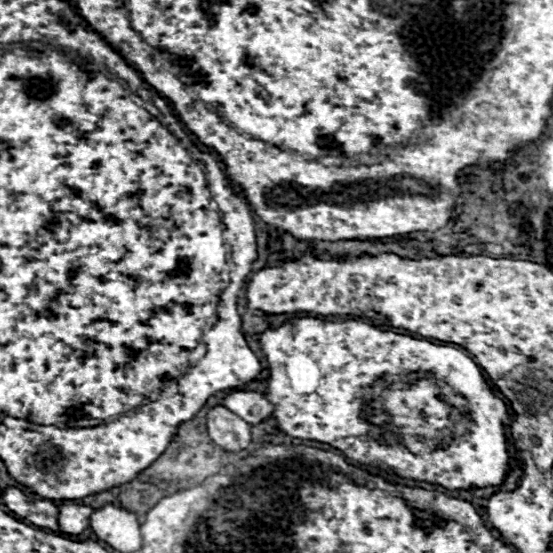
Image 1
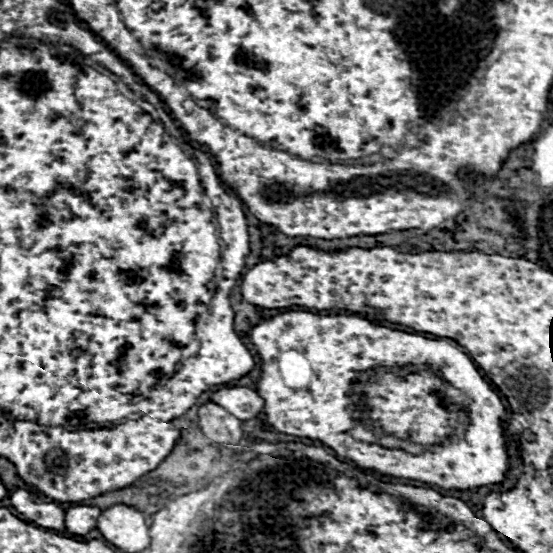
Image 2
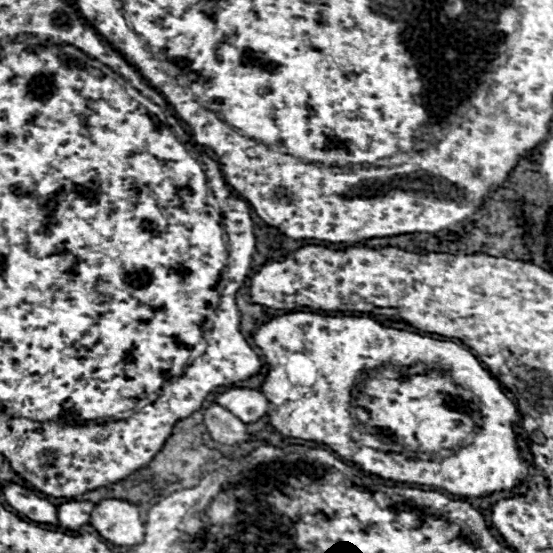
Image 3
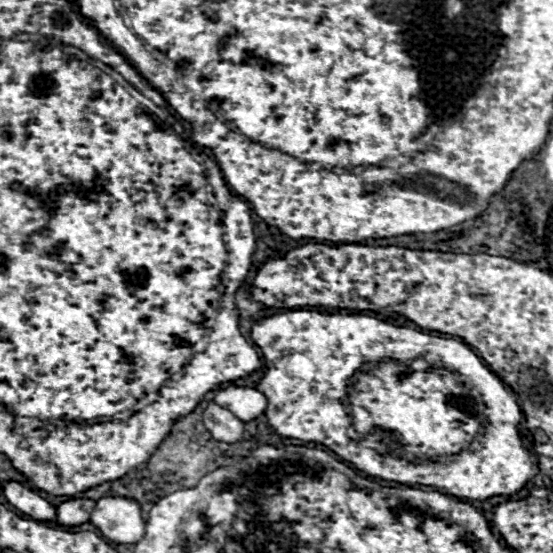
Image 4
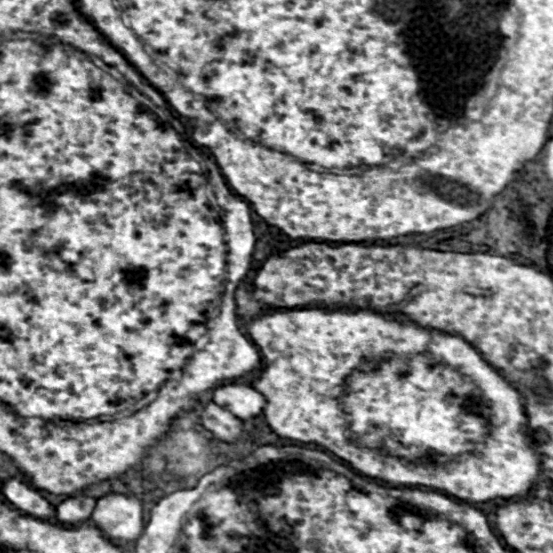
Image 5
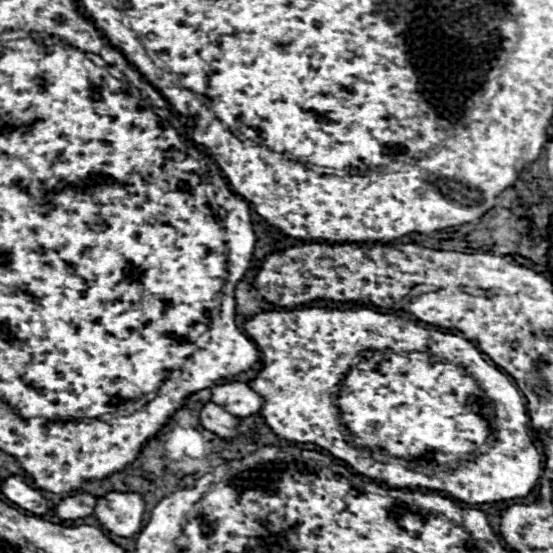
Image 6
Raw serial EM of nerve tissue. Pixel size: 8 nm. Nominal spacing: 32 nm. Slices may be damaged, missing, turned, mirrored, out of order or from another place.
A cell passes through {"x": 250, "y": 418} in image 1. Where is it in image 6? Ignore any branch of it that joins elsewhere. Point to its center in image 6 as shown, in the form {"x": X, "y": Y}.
{"x": 240, "y": 400}

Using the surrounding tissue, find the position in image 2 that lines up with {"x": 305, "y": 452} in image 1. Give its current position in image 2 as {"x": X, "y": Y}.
{"x": 298, "y": 449}

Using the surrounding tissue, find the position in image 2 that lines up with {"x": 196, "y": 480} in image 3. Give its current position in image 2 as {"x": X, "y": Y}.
{"x": 203, "y": 483}

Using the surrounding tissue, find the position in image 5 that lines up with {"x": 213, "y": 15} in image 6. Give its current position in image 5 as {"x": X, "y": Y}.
{"x": 213, "y": 15}

